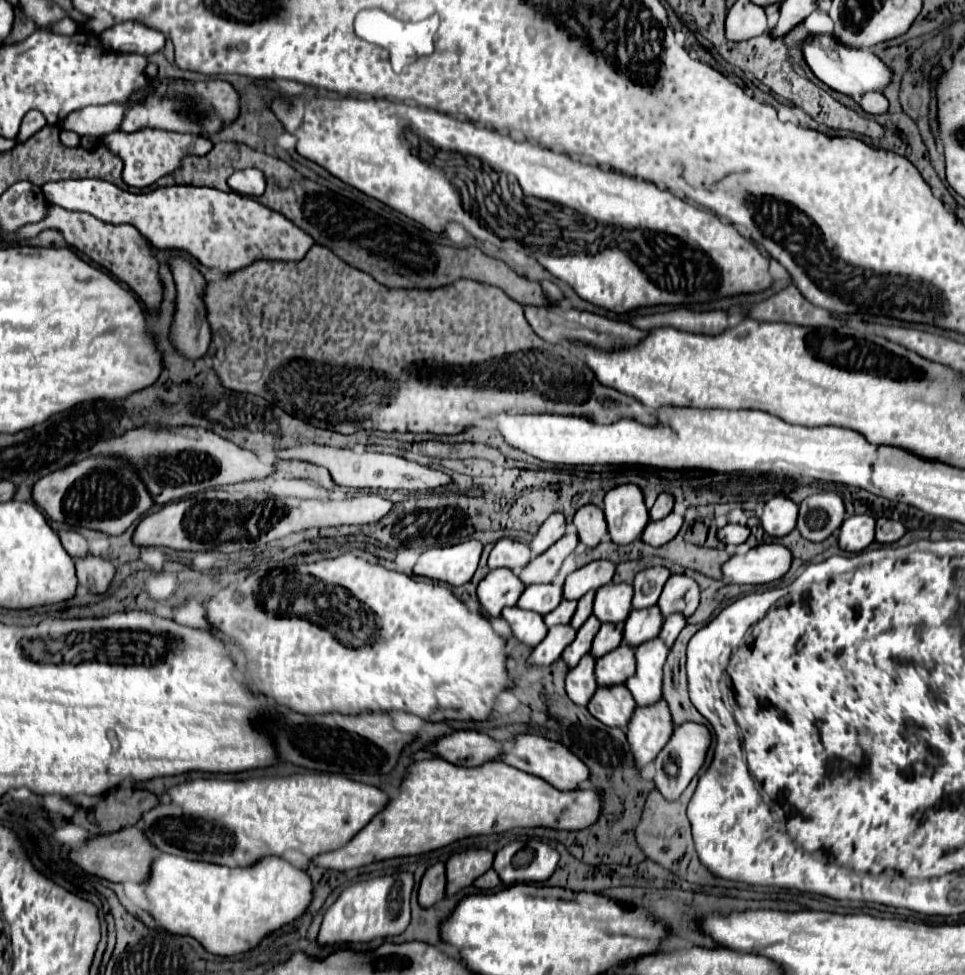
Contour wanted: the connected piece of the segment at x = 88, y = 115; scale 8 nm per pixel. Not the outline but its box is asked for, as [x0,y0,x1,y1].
[63,104,127,136]

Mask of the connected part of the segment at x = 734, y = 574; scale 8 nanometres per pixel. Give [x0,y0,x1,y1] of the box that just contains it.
[723,544,791,584]

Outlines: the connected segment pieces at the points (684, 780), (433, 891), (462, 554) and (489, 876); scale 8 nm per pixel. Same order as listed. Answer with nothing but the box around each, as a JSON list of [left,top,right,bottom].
[[655,722,711,800],[419,862,445,908],[413,540,483,586],[475,870,501,890]]

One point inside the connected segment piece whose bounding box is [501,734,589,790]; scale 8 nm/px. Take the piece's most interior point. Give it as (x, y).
(549, 760)

